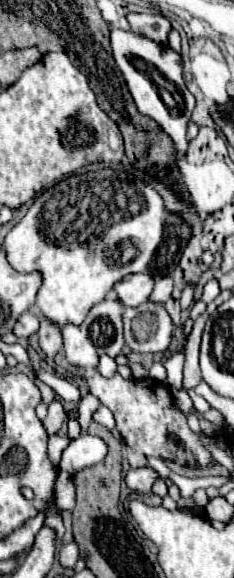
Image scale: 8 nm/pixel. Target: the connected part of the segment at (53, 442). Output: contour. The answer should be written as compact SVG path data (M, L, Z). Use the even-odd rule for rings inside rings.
M50 435L48 437L48 457L50 457L54 467L60 465L60 455L66 449L66 445L68 445L68 439L62 439L58 435Z

